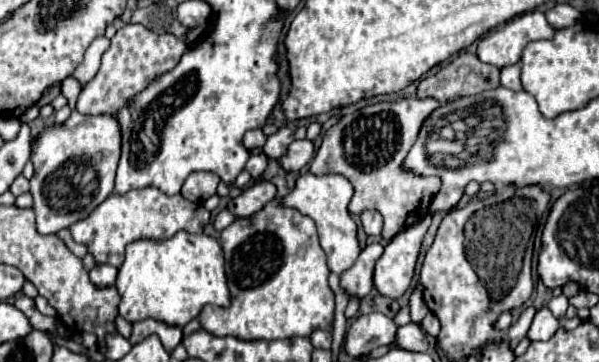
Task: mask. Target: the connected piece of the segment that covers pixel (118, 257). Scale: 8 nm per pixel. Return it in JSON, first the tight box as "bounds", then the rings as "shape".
{"bounds":[71,187,209,267],"shape":[[[155,187],[133,189],[125,195],[111,193],[87,219],[71,225],[71,235],[77,243],[87,245],[97,263],[119,267],[125,257],[125,247],[137,239],[167,239],[177,231],[201,233],[209,223],[209,211],[201,203],[191,203],[183,195],[165,195]]]}

